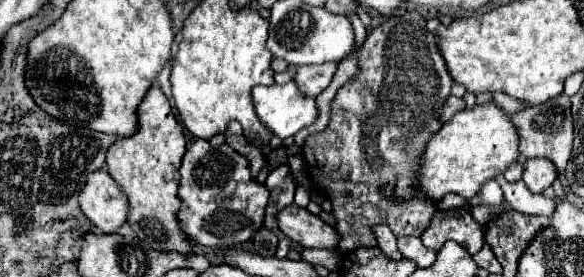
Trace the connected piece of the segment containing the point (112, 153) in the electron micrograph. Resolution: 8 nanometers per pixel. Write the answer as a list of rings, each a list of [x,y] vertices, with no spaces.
[[[154,83],[138,107],[138,133],[118,139],[106,153],[106,165],[108,173],[128,195],[128,223],[132,231],[156,251],[192,255],[192,243],[178,221],[178,209],[182,209],[182,199],[178,197],[178,169],[184,153],[186,139],[182,127],[178,125],[168,99],[160,91],[160,85]]]

